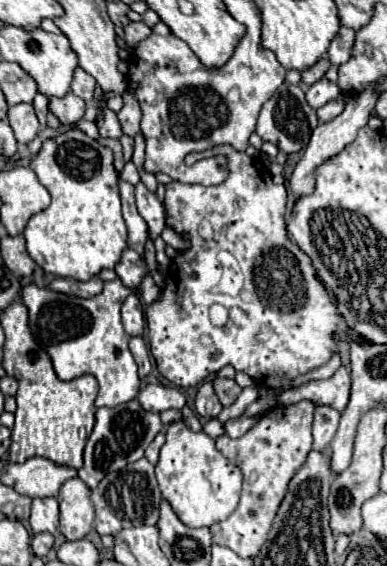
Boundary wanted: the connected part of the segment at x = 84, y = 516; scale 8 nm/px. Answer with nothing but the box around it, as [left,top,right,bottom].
[60,478,94,540]

